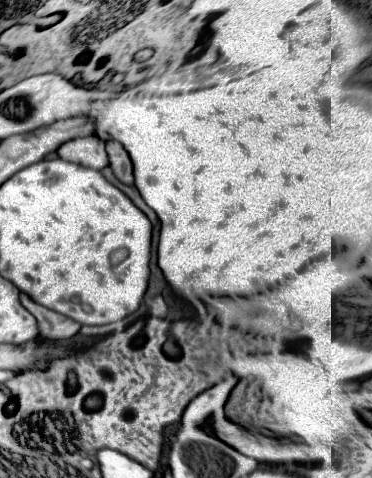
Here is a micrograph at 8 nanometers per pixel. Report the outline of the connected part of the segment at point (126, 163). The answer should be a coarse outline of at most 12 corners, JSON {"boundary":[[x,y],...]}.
{"boundary":[[106,150],[110,168],[122,184],[132,184],[126,150]]}

